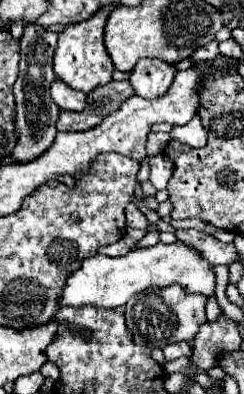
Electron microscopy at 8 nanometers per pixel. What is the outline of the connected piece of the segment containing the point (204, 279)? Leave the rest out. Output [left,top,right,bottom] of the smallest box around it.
[58,241,214,309]

